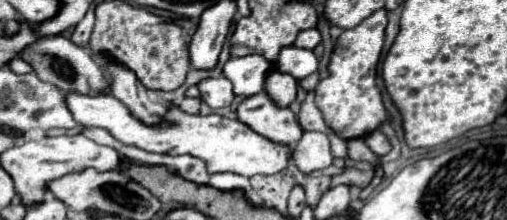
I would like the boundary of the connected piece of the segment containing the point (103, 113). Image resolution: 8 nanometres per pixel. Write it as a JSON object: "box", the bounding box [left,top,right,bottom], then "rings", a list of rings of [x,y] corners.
{"box":[66,92,290,178],"rings":[[[66,92],[66,106],[74,114],[74,120],[84,128],[104,128],[122,144],[130,144],[146,152],[170,154],[170,156],[182,156],[182,154],[196,156],[206,162],[208,174],[234,172],[250,178],[254,174],[276,174],[278,170],[284,170],[290,162],[288,146],[272,144],[268,138],[262,138],[240,120],[230,120],[218,114],[190,116],[182,112],[178,106],[170,104],[166,114],[162,116],[162,122],[148,126],[138,118],[134,118],[128,106],[108,92],[102,92],[98,96]]]}

